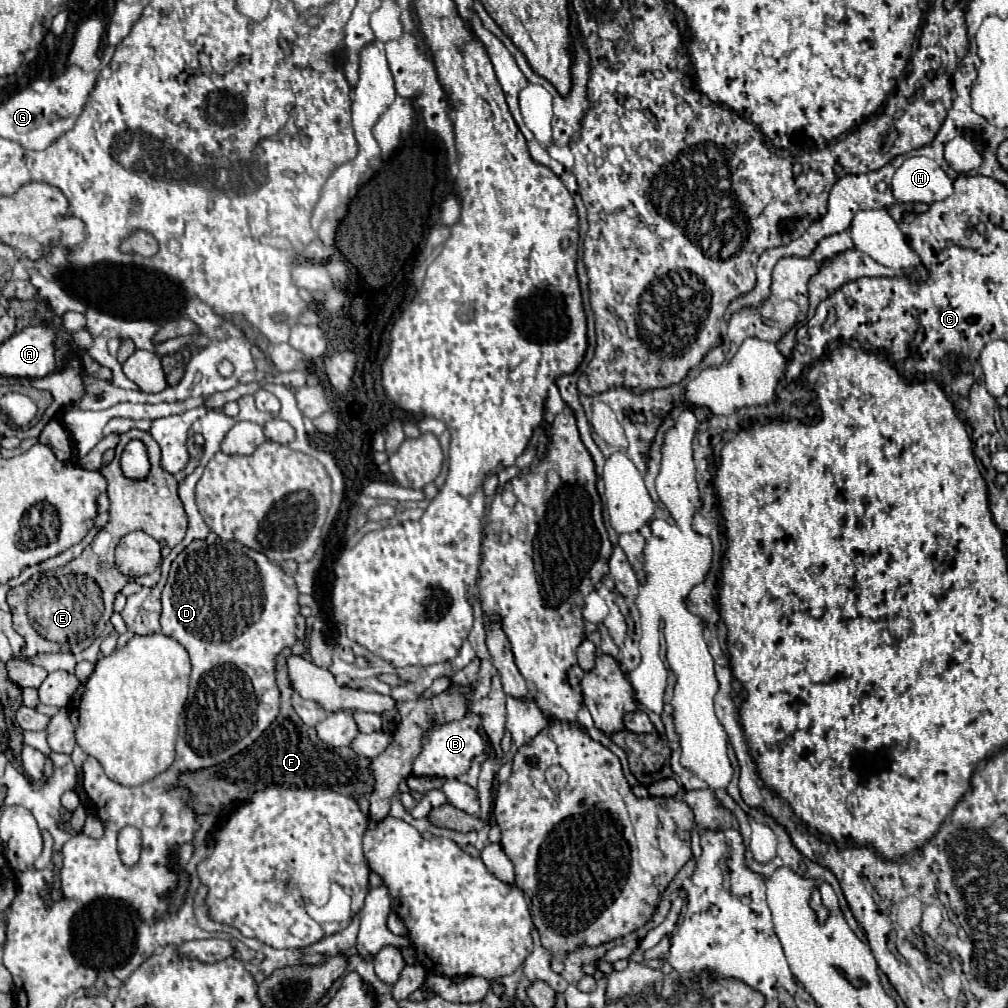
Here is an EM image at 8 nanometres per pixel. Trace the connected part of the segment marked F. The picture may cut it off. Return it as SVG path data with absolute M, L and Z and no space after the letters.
M284 690L282 692L282 704L280 704L280 714L278 718L264 730L264 734L246 750L242 750L240 754L232 756L230 760L218 764L218 766L212 766L212 768L204 768L200 772L186 772L180 776L180 784L186 786L194 798L190 800L192 808L198 812L198 814L208 814L212 812L212 808L216 808L220 812L220 808L228 806L228 802L244 802L248 800L252 794L264 790L264 788L270 788L270 786L286 786L286 788L328 788L328 790L334 790L334 792L340 792L344 796L350 796L354 800L370 794L374 790L374 776L370 772L370 758L364 758L364 756L358 756L354 754L352 750L344 748L344 754L332 746L328 746L326 742L322 742L316 734L314 728L308 728L300 718L298 714L294 712L292 708L292 690Z

